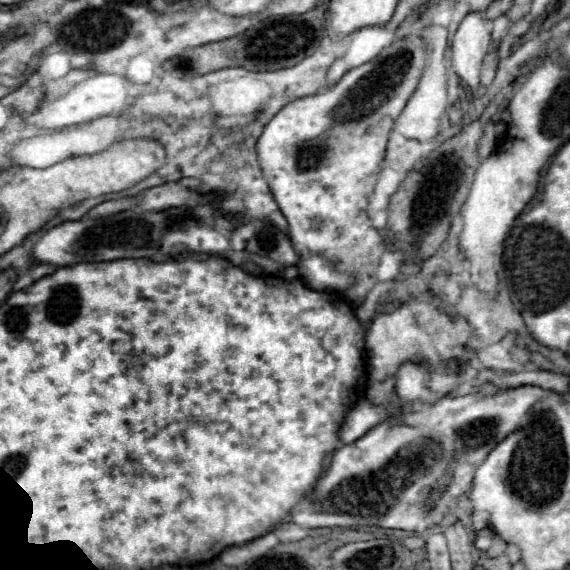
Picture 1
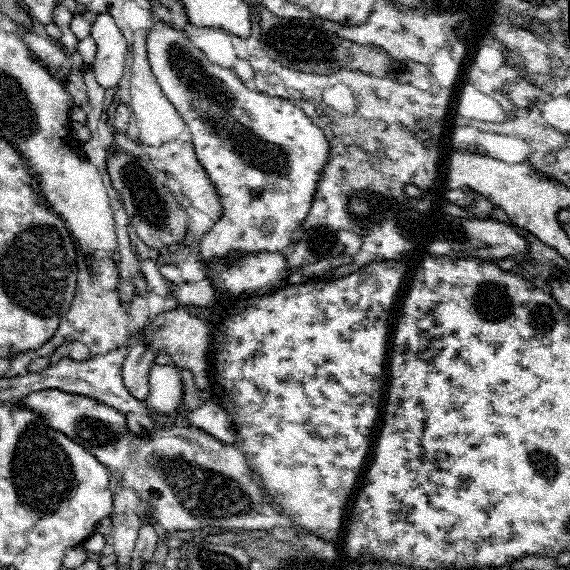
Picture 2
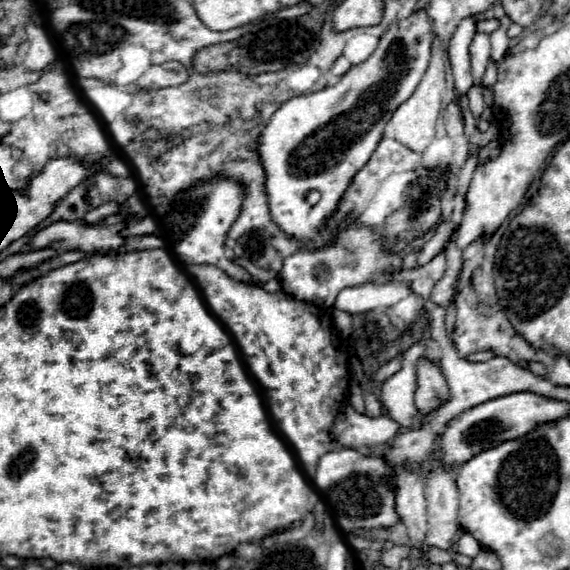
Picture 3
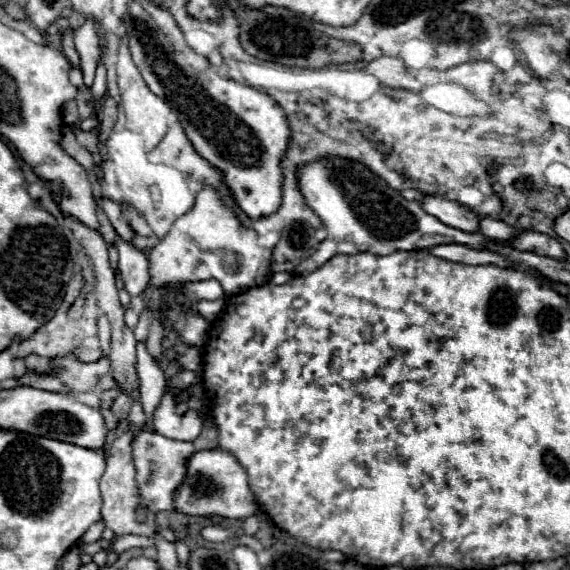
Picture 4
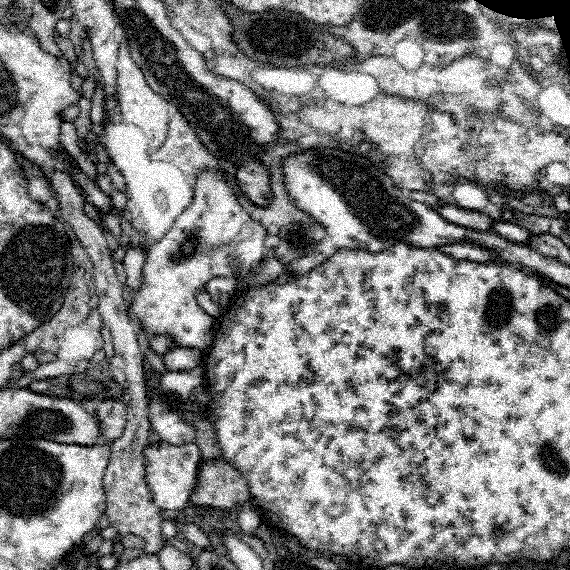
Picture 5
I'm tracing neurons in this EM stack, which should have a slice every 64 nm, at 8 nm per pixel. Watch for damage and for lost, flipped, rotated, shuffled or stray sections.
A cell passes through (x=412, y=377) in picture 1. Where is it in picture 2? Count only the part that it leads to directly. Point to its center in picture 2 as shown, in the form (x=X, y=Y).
(x=164, y=384)

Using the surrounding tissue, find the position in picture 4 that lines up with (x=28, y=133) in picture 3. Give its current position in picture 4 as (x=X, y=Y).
(x=557, y=142)

